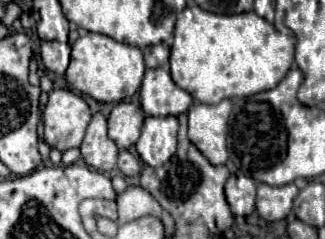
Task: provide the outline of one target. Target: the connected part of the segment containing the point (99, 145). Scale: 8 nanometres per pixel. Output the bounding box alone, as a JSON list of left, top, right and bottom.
[80,113,118,173]

